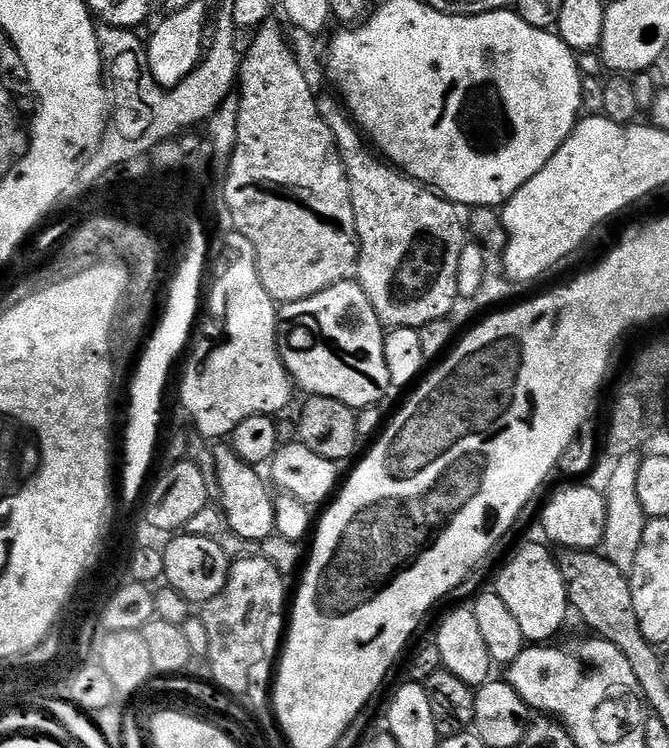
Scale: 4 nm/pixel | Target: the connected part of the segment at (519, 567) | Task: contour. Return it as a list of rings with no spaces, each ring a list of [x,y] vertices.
[[[540,544],[522,545],[505,562],[504,569],[497,574],[494,584],[498,598],[506,602],[506,607],[510,609],[510,614],[514,614],[514,619],[518,621],[518,627],[528,642],[551,641],[548,639],[559,634],[564,619],[570,616],[568,591],[557,557],[551,547]]]

